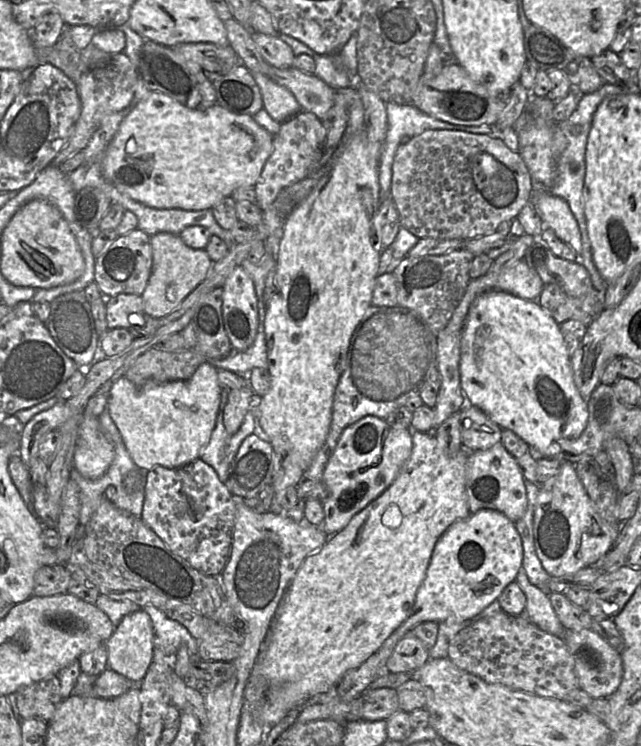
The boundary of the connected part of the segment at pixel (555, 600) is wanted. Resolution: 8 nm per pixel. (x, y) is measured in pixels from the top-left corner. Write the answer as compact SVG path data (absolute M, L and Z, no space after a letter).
M563 593L549 595L551 605L567 631L592 629L592 617L584 608L571 602Z

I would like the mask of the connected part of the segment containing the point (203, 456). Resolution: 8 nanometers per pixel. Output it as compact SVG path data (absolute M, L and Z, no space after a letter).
M221 389L221 399L217 412L215 427L210 440L200 453L199 458L210 465L219 480L225 484L230 465L243 440L254 432L254 412L248 409L239 430L228 435L224 427L224 408L228 401L228 390Z

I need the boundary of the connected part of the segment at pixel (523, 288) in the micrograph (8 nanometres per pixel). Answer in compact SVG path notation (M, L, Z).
M523 259L518 260L499 273L488 273L478 280L471 280L446 327L450 331L462 331L471 303L484 291L499 289L523 299L539 300L544 286L539 274Z

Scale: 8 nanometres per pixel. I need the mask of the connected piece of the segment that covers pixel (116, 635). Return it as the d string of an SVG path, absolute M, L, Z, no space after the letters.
M140 609L124 616L105 645L107 667L139 684L153 656L154 629L149 614Z

